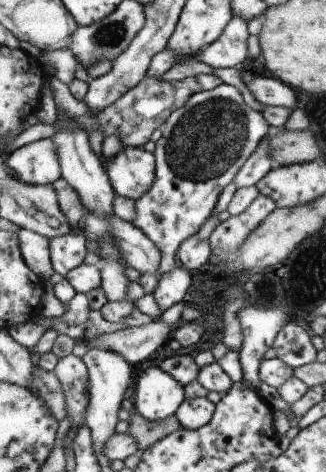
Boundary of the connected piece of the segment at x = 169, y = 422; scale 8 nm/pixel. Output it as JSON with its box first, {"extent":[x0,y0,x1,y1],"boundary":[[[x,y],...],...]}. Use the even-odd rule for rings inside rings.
{"extent":[129,409,182,453],"boundary":[[[137,409],[131,411],[129,422],[129,433],[140,441],[141,453],[153,446],[154,443],[173,434],[182,426],[175,414],[170,418],[152,422],[144,418],[144,415],[141,415]]]}

